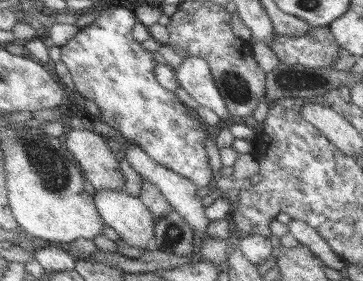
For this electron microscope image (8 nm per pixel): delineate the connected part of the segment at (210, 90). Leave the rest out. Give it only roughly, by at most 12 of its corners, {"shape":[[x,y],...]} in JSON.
{"shape":[[184,59],[177,82],[200,105],[229,122],[226,95],[211,63]]}

